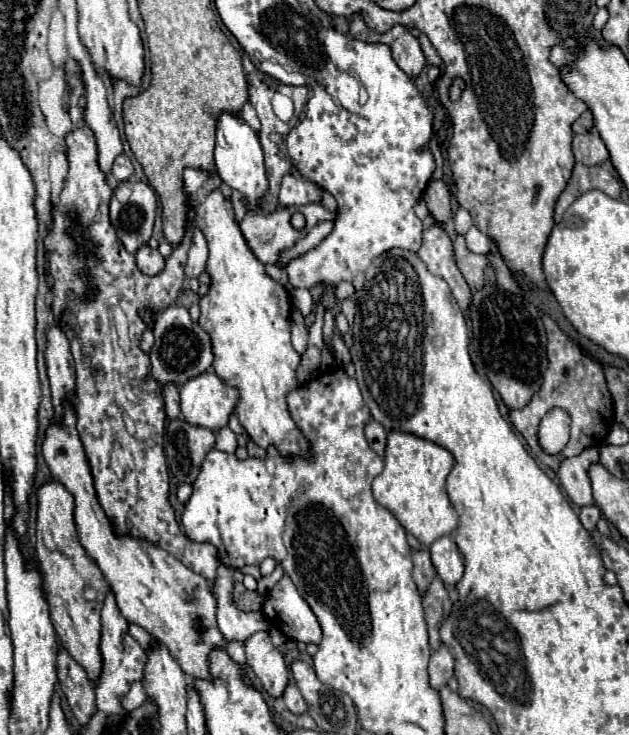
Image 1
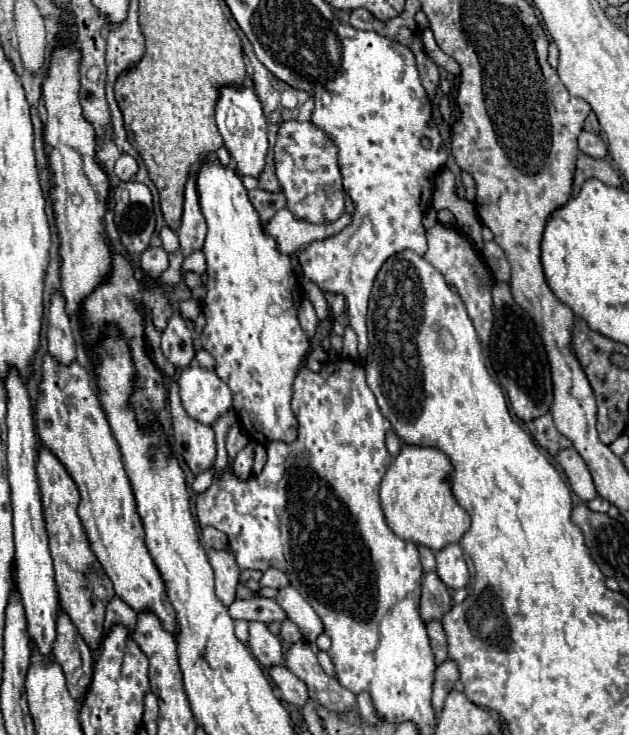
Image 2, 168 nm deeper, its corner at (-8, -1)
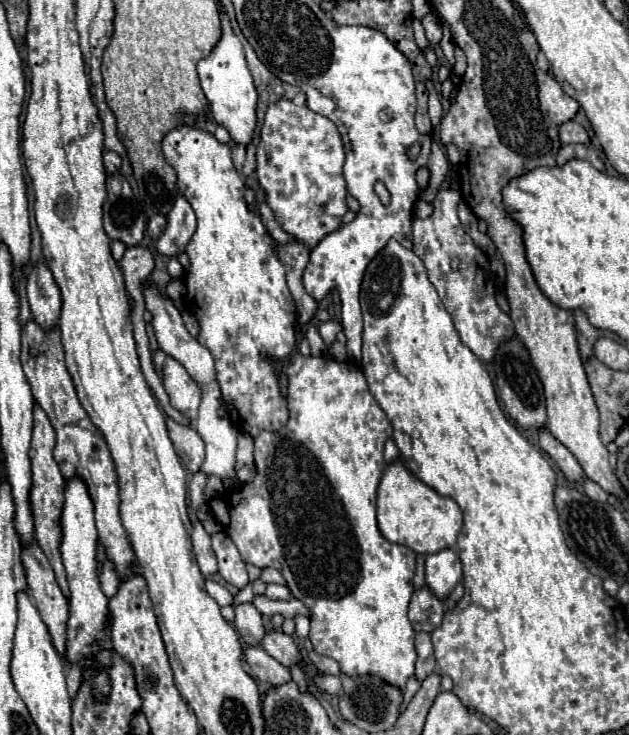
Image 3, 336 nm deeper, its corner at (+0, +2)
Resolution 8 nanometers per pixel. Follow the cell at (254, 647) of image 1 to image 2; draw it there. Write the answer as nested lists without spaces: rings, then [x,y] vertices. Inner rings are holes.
[[[250,621],[250,639],[248,647],[258,659],[262,667],[272,667],[272,665],[282,665],[284,663],[284,653],[282,653],[282,643],[278,635],[272,635],[268,631],[266,623],[260,621]]]

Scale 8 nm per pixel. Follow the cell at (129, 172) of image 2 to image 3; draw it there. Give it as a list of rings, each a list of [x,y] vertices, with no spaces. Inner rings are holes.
[[[104,152],[104,168],[108,174],[116,174],[122,166],[122,158],[116,152]]]

